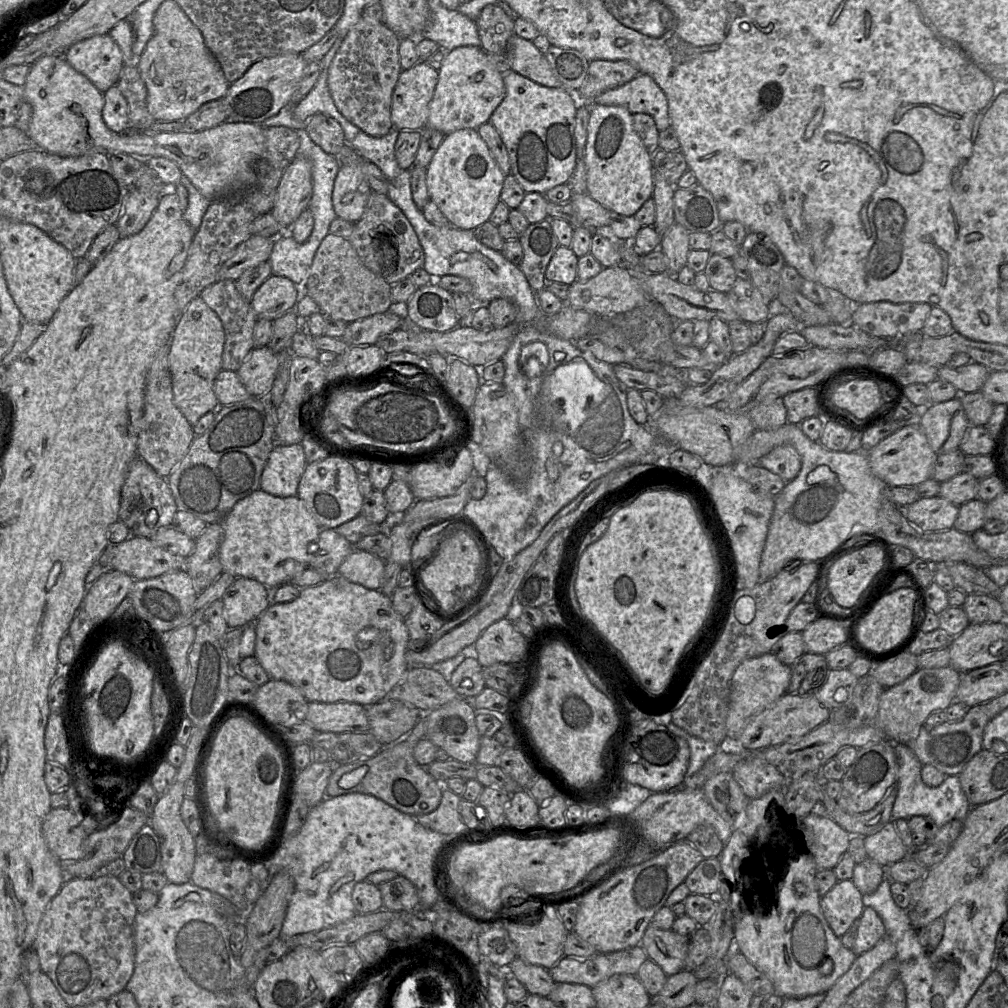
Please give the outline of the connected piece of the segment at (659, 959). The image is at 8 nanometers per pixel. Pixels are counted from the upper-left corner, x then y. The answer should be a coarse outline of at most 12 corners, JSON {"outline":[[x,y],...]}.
{"outline":[[653,926],[641,944],[667,976],[685,968],[689,936]]}

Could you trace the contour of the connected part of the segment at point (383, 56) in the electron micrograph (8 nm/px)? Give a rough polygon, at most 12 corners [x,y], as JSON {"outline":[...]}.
{"outline":[[362,17],[329,68],[337,109],[372,137],[393,127],[400,40]]}

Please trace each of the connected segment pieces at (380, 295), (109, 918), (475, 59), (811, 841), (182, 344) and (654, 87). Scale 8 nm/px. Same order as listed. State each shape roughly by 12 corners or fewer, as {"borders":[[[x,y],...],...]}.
{"borders":[[[330,233],[300,288],[327,318],[384,313],[391,285]],[[66,880],[38,926],[39,965],[69,1007],[135,967],[131,893]],[[481,47],[449,52],[426,127],[444,135],[489,121],[503,75]],[[814,813],[802,834],[818,870],[834,869],[851,839]],[[197,296],[168,356],[175,406],[194,426],[214,392],[225,332]],[[639,73],[603,92],[595,104],[649,114],[659,132],[671,126],[665,93]]]}

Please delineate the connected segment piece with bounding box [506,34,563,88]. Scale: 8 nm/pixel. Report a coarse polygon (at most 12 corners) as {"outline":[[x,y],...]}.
{"outline":[[514,34],[506,56],[511,69],[551,88],[562,88],[546,56]]}

